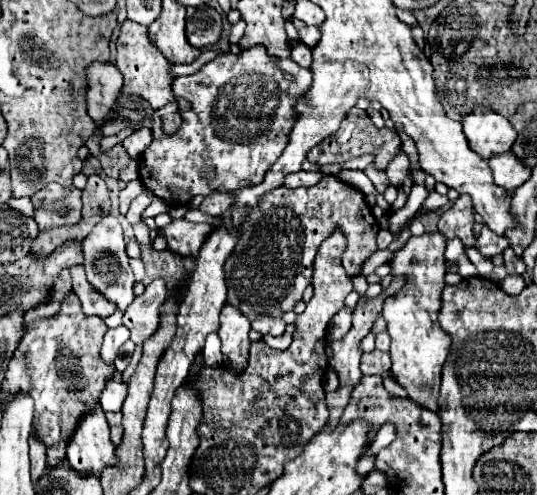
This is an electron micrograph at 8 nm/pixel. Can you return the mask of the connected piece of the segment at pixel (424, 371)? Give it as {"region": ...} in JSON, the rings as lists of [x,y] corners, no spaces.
{"region":[[[425,233],[421,237],[411,237],[407,245],[399,251],[395,251],[395,259],[391,261],[393,273],[405,273],[407,275],[407,285],[393,297],[389,297],[383,305],[383,317],[387,321],[387,333],[391,335],[391,369],[389,375],[407,391],[409,399],[415,401],[417,405],[439,413],[439,385],[441,385],[441,367],[449,355],[451,347],[451,337],[445,335],[437,321],[437,313],[441,311],[441,289],[445,287],[445,237],[441,233]]]}

